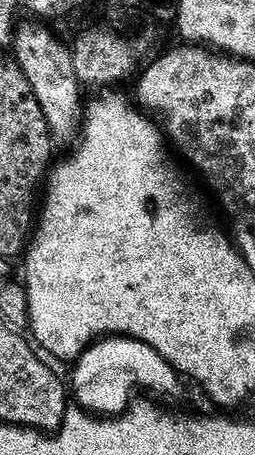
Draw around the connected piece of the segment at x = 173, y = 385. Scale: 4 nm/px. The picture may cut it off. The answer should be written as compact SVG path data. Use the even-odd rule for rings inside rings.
M106 336L89 344L88 349L76 357L71 368L71 395L79 407L93 414L123 412L133 399L132 391L136 387L153 392L148 393L153 397L172 396L182 383L181 377L172 369L170 362L166 362L166 358L158 354L158 350L129 336Z

